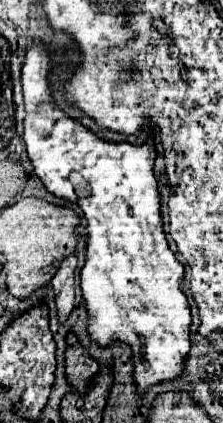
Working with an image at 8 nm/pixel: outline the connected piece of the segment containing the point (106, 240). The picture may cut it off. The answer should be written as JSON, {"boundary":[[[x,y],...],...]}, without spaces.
{"boundary":[[[33,40],[25,56],[25,66],[21,76],[23,98],[25,98],[25,122],[23,122],[25,150],[33,164],[35,174],[41,178],[45,188],[57,198],[75,202],[85,212],[89,246],[87,246],[87,262],[81,270],[81,288],[83,288],[83,302],[89,314],[87,334],[99,348],[107,348],[113,342],[125,342],[131,348],[133,380],[137,392],[143,396],[153,384],[179,378],[183,374],[185,360],[191,350],[189,342],[191,312],[189,312],[189,302],[181,292],[183,264],[169,250],[159,212],[161,200],[159,200],[157,180],[153,176],[153,162],[157,154],[151,140],[143,146],[133,146],[127,142],[121,144],[105,142],[79,122],[65,116],[57,108],[49,92],[49,82],[47,82],[49,68],[51,68],[49,50],[39,40]]]}

